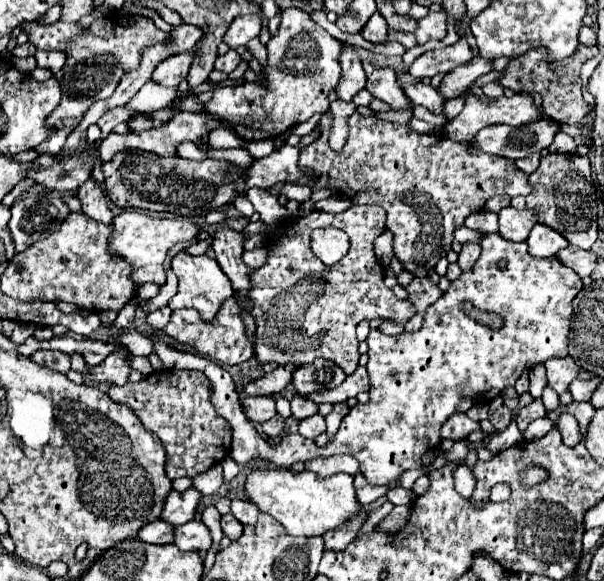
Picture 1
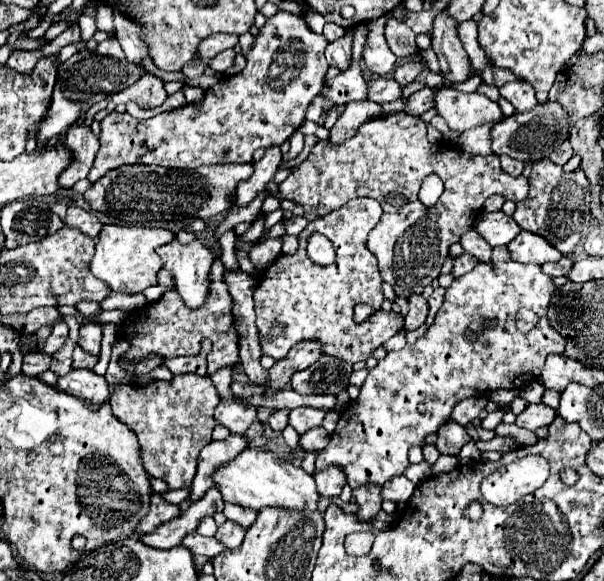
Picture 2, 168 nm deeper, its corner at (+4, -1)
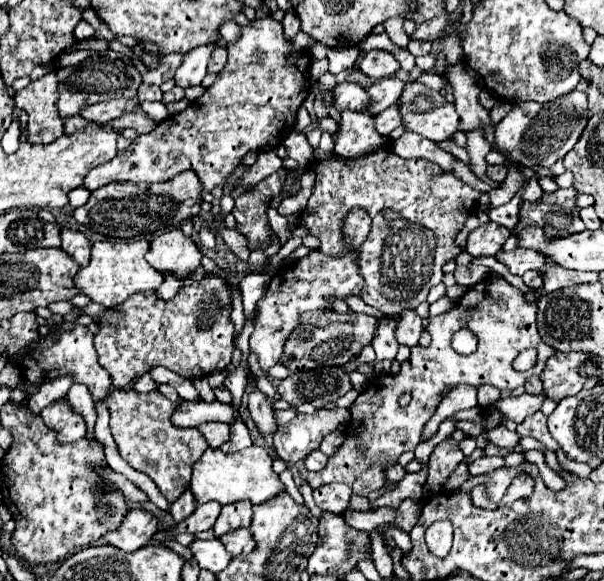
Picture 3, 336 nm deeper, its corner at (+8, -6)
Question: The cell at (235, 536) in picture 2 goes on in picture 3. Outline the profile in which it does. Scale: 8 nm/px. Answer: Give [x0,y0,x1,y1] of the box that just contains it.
[220,529,254,555]

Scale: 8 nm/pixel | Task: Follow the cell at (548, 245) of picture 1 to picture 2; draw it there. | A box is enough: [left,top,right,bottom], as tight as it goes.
[510,232,562,264]

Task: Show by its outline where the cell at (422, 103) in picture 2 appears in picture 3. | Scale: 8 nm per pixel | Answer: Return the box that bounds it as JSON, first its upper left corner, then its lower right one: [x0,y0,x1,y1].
[376,105,402,135]

